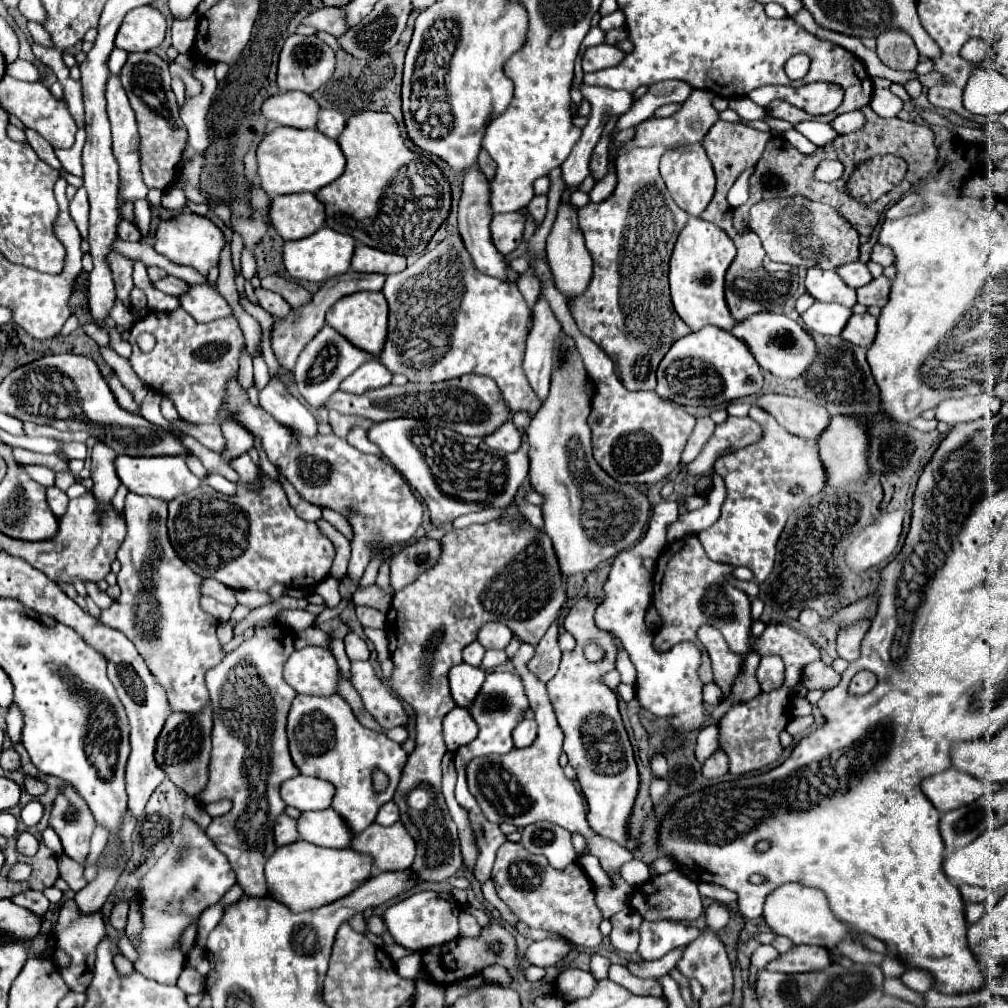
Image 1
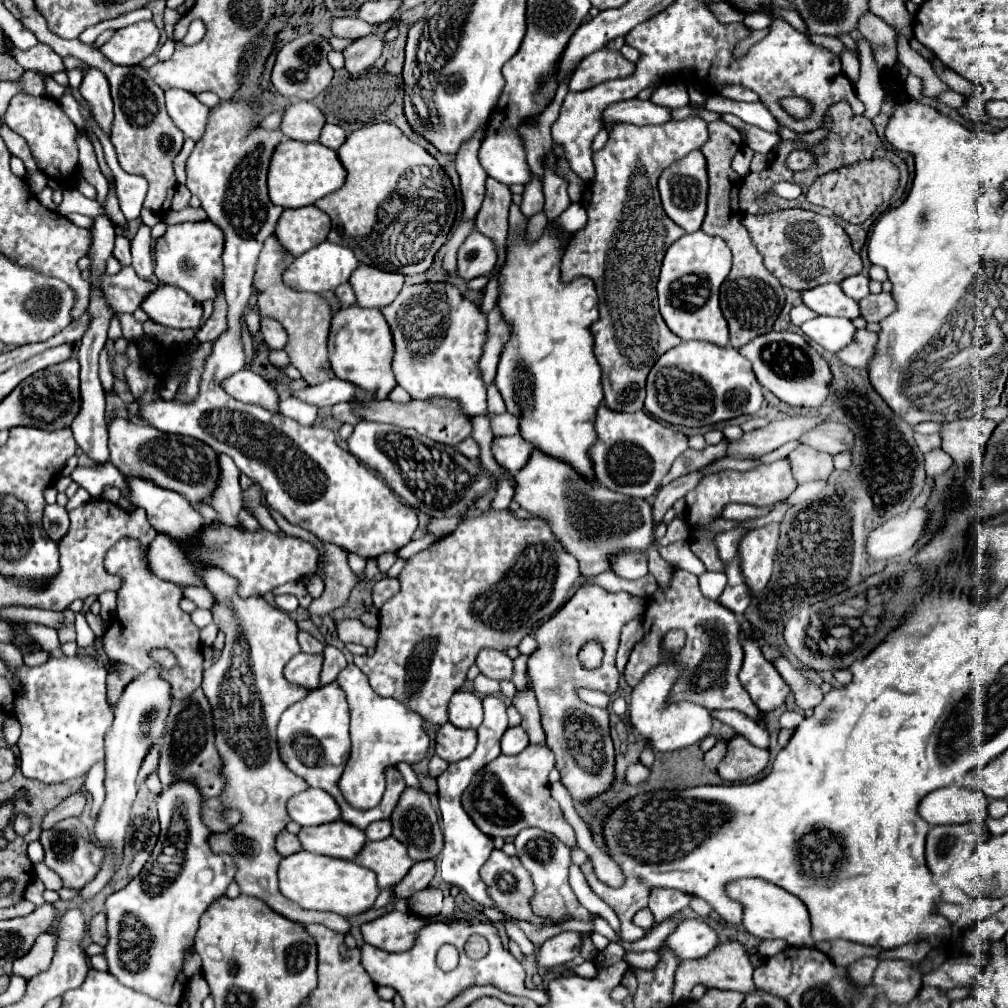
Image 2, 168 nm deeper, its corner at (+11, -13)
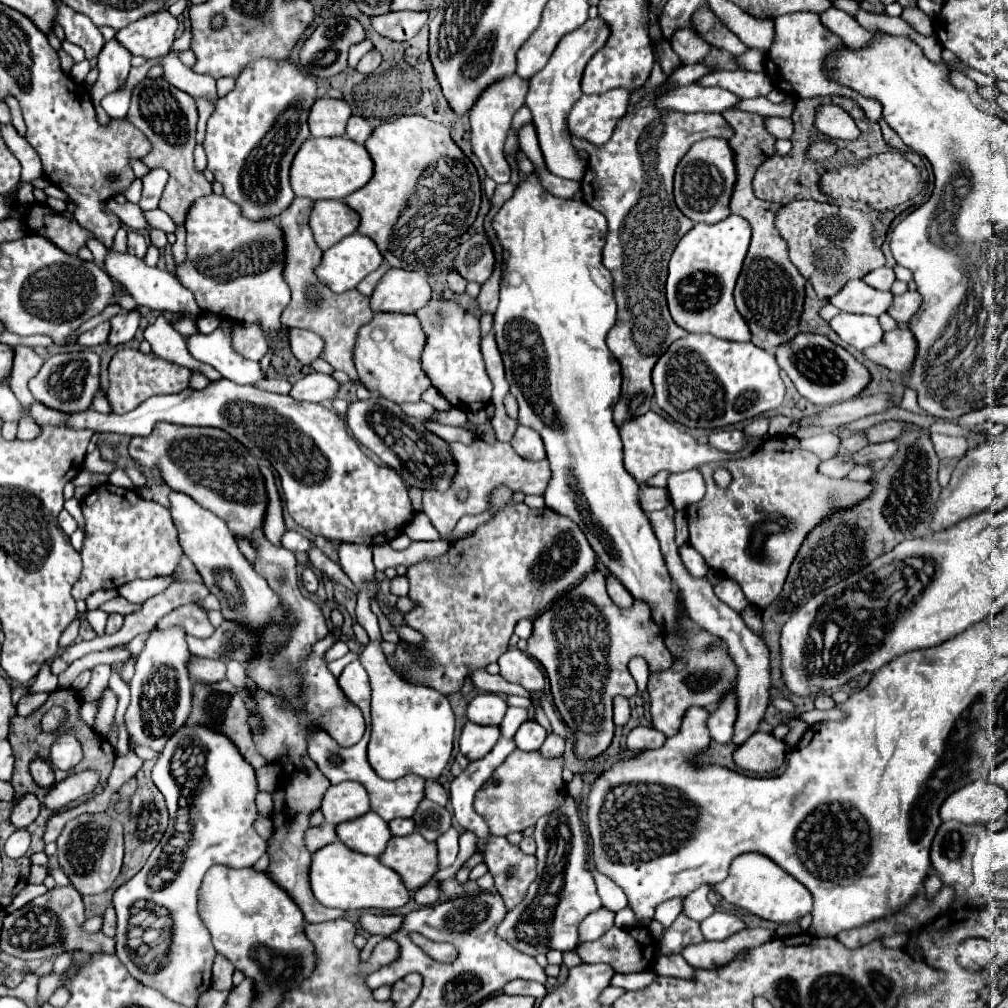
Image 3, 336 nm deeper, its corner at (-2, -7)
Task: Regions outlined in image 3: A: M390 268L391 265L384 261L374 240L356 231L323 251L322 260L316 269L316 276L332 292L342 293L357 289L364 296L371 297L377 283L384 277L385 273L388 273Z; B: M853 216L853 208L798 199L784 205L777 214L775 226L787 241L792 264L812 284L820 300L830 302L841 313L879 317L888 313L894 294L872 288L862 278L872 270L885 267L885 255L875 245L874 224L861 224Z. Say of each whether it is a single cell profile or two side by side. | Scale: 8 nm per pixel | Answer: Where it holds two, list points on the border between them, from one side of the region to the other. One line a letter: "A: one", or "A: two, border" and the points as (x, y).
A: two, border (383, 260), (369, 273), (356, 288)
B: two, border (861, 279), (854, 278), (849, 280), (837, 293), (827, 300)

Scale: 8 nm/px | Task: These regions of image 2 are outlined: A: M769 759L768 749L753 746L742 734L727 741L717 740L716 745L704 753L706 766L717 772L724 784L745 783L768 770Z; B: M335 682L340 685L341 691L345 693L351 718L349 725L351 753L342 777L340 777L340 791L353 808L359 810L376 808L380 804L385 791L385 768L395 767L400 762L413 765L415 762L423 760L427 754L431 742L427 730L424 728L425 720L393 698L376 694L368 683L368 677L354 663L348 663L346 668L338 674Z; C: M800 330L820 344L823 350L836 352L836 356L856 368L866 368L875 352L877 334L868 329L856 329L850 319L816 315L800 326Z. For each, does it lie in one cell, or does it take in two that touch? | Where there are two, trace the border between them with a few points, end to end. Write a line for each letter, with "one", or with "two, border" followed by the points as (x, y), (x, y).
A: two, border (727, 741), (723, 758), (717, 764), (717, 771)
B: one
C: two, border (857, 329), (851, 341), (836, 352)

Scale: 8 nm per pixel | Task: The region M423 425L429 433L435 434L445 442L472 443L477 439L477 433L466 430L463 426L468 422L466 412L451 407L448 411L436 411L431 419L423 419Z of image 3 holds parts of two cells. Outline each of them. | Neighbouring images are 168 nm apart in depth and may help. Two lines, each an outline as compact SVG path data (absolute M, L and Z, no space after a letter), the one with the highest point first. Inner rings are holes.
M451 407L448 411L436 411L433 419L444 423L444 425L456 427L463 427L468 422L466 412L454 407Z
M423 419L423 425L429 433L435 434L441 440L445 442L462 442L462 443L472 443L474 439L477 439L477 433L474 431L466 430L464 427L448 426L444 423L440 423L431 419Z

